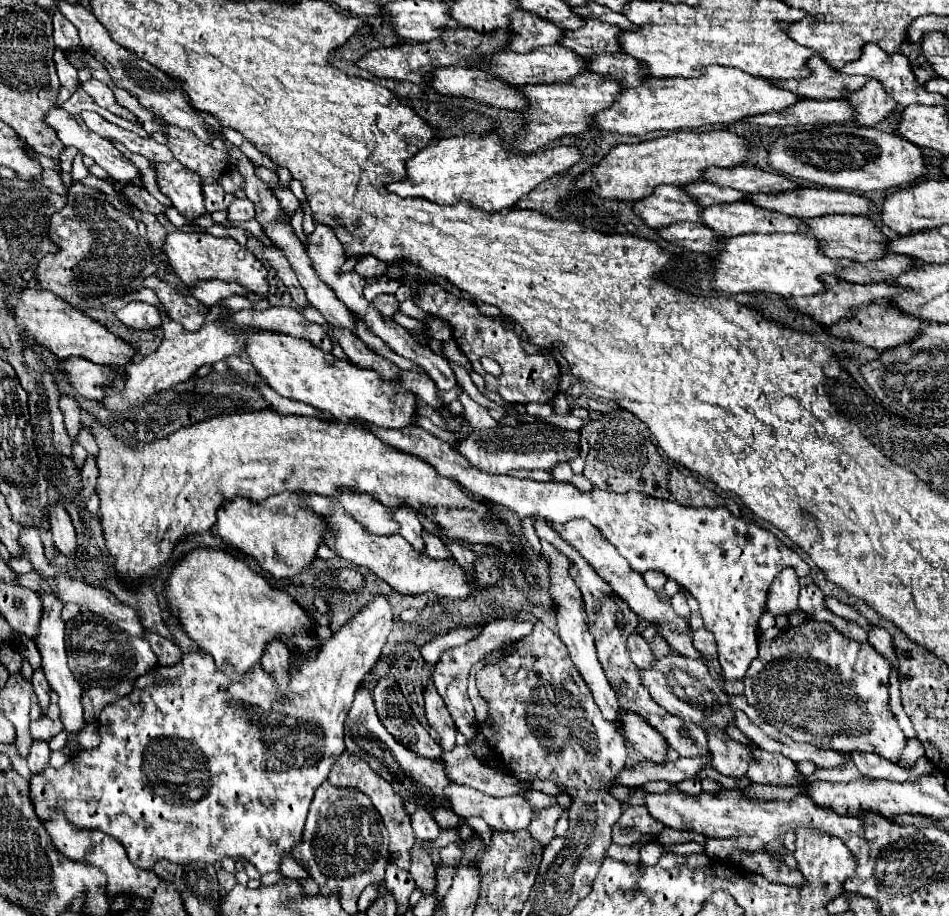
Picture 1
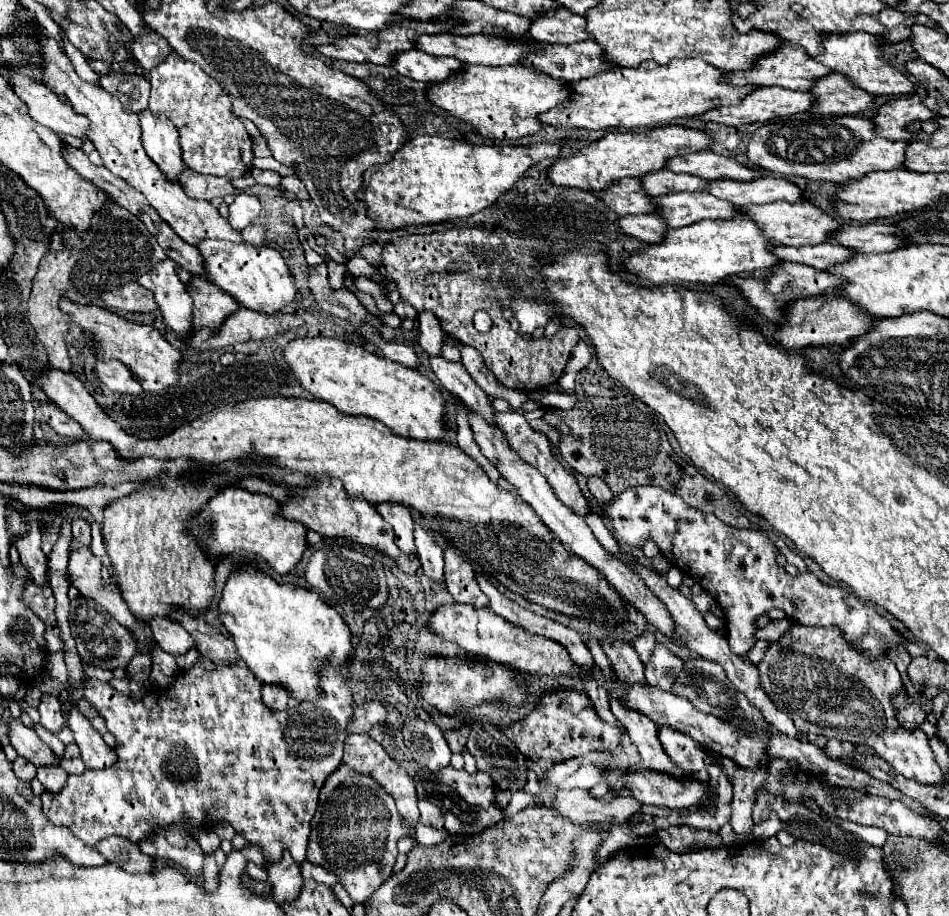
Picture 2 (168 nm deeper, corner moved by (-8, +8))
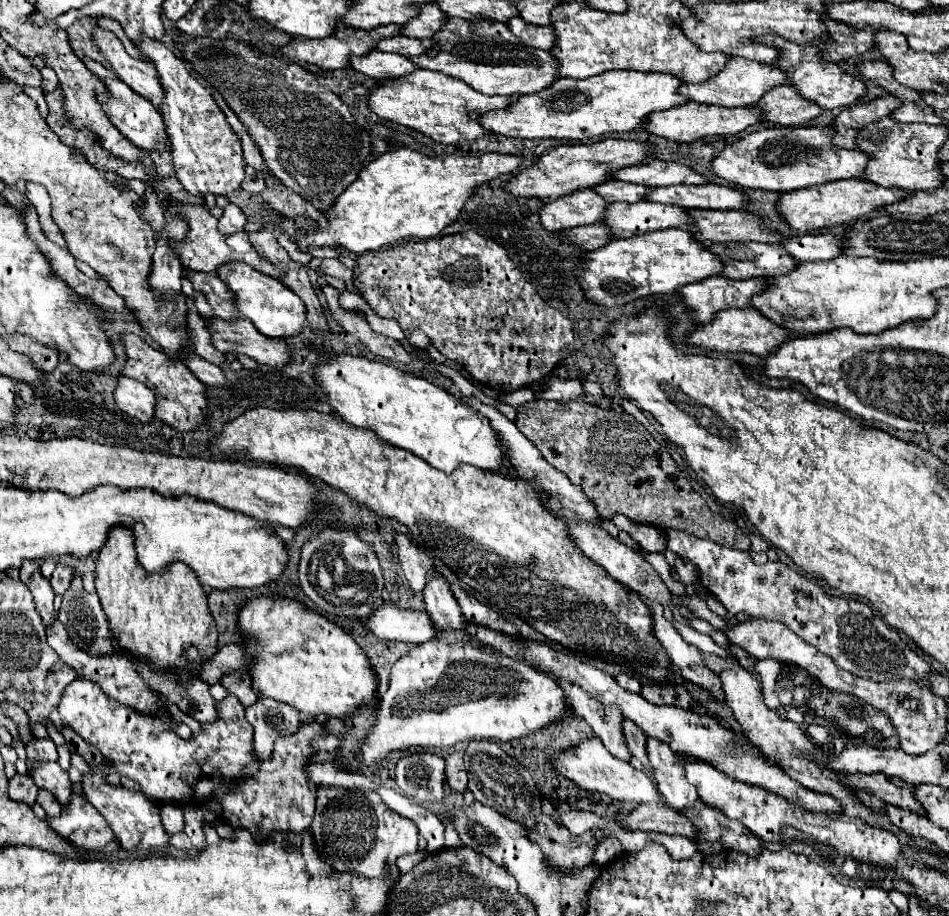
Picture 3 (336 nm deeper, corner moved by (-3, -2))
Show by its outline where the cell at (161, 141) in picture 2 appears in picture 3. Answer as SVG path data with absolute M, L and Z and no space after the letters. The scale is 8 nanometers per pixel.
M86 57L82 61L108 87L108 93L98 95L98 101L100 101L102 109L106 111L108 119L114 123L114 127L118 127L118 131L122 135L126 135L126 139L130 139L130 143L134 143L134 147L140 147L142 151L148 151L148 153L152 153L152 151L162 153L166 149L166 145L168 145L168 135L164 131L164 121L162 121L162 115L158 113L158 109L154 109L148 99L144 99L138 93L134 93L112 69L106 69L100 63L96 63L92 59L86 59Z

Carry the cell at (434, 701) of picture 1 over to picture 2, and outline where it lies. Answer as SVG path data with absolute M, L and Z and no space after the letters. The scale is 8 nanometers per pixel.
M465 725L465 727L459 727L455 731L447 731L445 733L445 739L447 739L447 743L449 743L449 747L451 747L453 753L463 753L467 737L469 737L469 731L471 731L471 727Z

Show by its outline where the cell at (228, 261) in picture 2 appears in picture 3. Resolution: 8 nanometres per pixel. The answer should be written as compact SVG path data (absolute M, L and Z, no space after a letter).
M226 263L226 267L220 267L216 271L216 275L234 293L234 305L238 307L238 313L250 319L260 333L278 339L300 333L306 321L306 307L302 299L278 279L270 279L270 275L262 275L260 271L254 271L244 263Z

